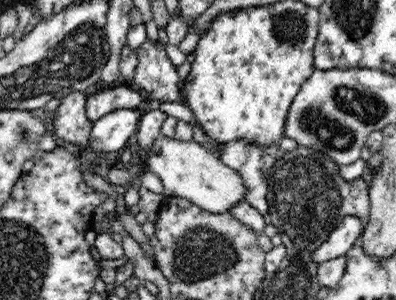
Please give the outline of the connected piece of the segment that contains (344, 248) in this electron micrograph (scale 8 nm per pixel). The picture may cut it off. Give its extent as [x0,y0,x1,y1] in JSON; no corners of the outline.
[313,216,365,265]

